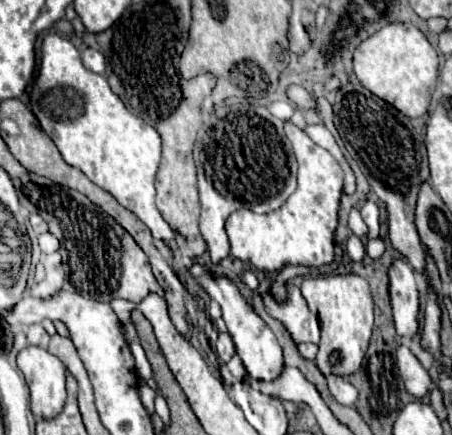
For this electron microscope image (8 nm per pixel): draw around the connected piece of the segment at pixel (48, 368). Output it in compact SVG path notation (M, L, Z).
M27 347L19 353L17 365L31 391L31 411L35 419L53 419L65 407L65 365L41 347Z

